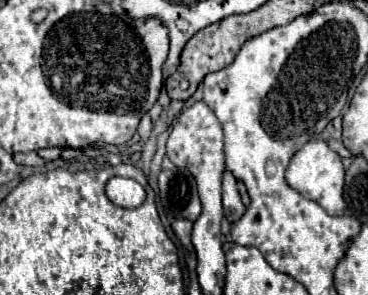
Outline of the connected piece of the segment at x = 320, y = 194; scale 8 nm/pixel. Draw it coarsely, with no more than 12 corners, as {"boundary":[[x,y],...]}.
{"boundary":[[325,140],[289,162],[287,184],[327,214],[345,212],[343,162]]}

